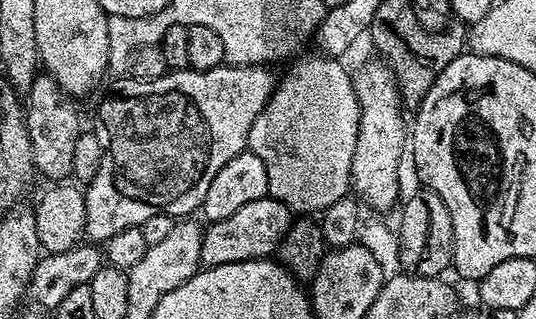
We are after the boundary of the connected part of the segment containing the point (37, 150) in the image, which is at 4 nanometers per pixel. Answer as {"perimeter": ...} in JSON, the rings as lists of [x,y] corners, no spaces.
{"perimeter":[[[47,73],[37,74],[36,79],[26,90],[26,110],[24,124],[30,137],[32,150],[32,165],[37,172],[40,171],[48,181],[64,181],[72,174],[74,165],[74,144],[82,130],[80,115],[76,112],[73,96],[60,88],[58,81]]]}

